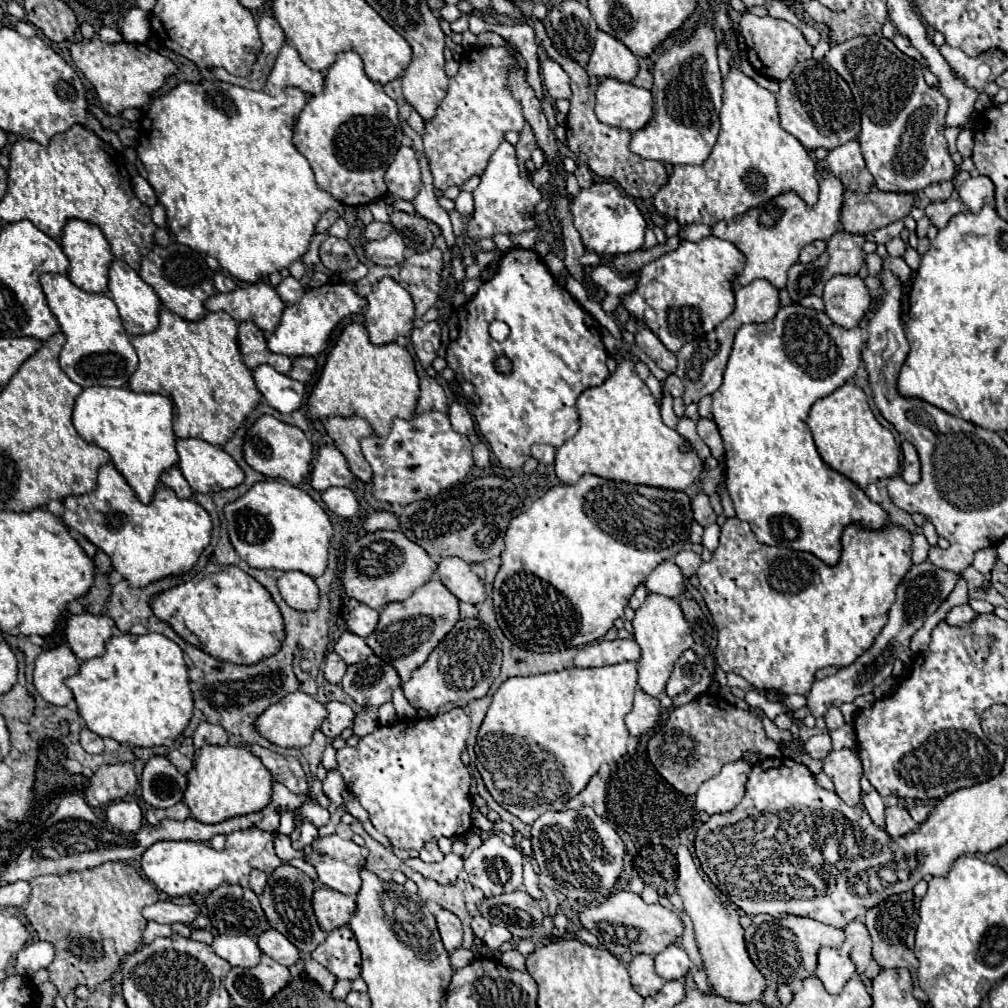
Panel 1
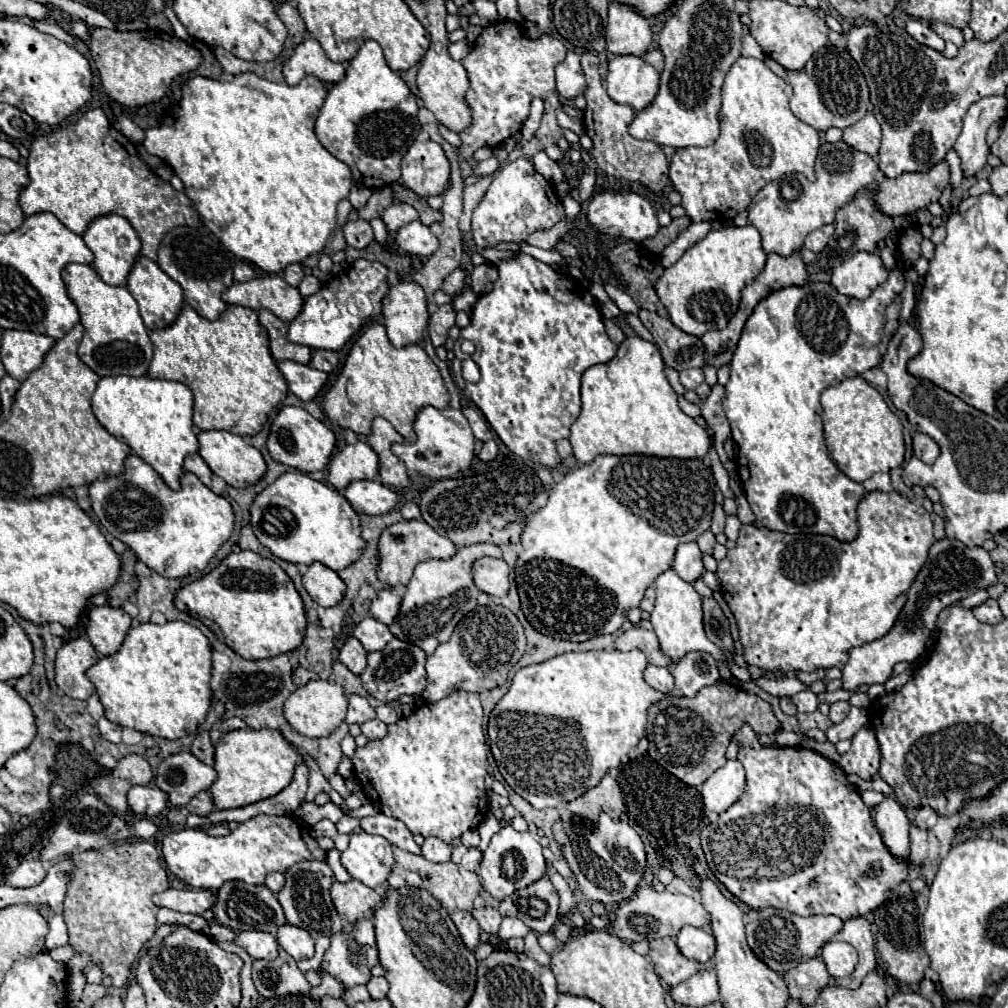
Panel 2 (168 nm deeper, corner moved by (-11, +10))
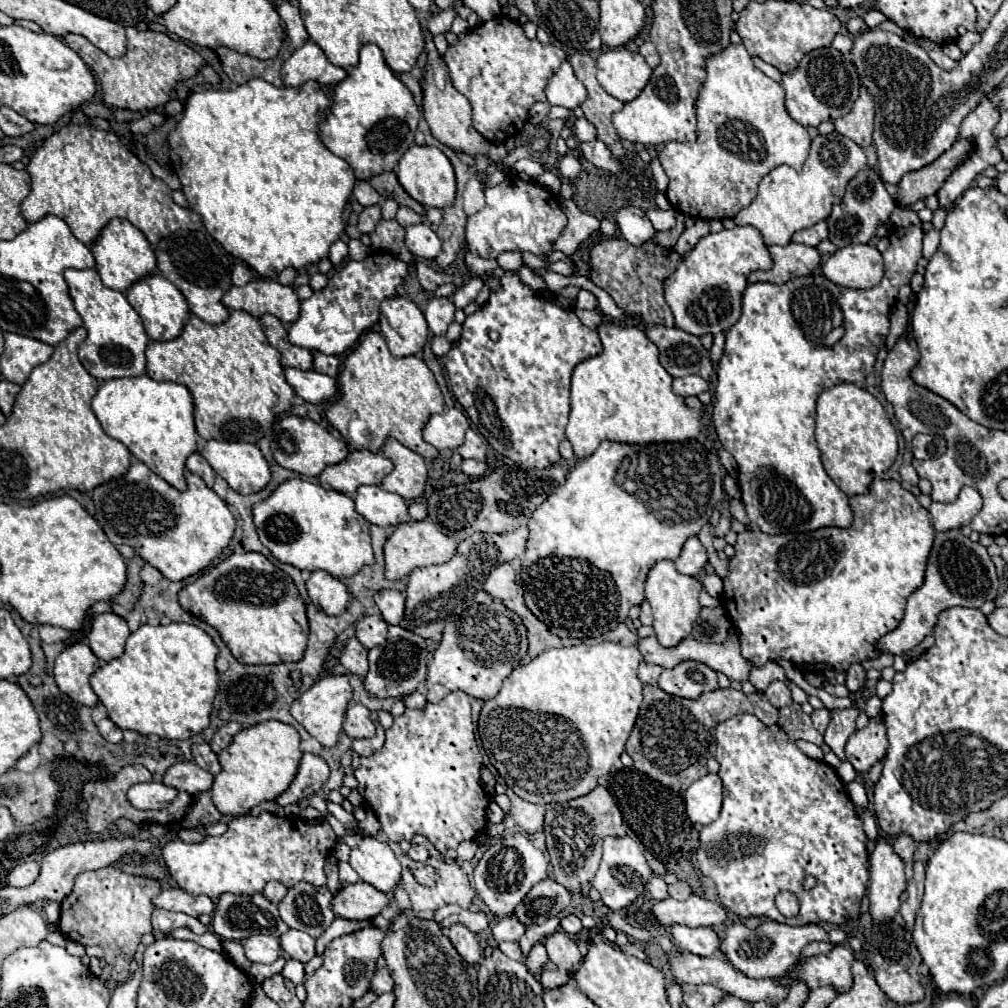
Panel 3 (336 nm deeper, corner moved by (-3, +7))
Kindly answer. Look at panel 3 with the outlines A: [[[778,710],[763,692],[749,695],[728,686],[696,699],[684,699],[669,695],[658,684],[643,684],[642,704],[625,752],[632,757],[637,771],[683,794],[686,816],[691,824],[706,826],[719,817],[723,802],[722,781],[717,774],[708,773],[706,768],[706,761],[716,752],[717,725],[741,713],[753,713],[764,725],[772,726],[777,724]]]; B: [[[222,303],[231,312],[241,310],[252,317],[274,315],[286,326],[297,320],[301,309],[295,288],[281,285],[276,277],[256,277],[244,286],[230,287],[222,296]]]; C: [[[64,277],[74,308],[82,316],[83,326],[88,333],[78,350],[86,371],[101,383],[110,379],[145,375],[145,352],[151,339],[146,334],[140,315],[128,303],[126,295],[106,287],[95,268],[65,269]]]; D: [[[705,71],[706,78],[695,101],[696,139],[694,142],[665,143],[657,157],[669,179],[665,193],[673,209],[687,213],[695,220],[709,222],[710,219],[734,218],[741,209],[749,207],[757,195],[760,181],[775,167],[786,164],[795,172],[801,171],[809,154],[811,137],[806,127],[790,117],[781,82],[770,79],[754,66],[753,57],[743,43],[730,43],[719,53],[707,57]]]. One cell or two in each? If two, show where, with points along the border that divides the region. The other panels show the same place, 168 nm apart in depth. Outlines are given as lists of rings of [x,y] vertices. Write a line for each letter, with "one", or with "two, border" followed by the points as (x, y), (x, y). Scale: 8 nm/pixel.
A: two, border (709, 773), (694, 780), (681, 792)
B: one
C: one
D: one

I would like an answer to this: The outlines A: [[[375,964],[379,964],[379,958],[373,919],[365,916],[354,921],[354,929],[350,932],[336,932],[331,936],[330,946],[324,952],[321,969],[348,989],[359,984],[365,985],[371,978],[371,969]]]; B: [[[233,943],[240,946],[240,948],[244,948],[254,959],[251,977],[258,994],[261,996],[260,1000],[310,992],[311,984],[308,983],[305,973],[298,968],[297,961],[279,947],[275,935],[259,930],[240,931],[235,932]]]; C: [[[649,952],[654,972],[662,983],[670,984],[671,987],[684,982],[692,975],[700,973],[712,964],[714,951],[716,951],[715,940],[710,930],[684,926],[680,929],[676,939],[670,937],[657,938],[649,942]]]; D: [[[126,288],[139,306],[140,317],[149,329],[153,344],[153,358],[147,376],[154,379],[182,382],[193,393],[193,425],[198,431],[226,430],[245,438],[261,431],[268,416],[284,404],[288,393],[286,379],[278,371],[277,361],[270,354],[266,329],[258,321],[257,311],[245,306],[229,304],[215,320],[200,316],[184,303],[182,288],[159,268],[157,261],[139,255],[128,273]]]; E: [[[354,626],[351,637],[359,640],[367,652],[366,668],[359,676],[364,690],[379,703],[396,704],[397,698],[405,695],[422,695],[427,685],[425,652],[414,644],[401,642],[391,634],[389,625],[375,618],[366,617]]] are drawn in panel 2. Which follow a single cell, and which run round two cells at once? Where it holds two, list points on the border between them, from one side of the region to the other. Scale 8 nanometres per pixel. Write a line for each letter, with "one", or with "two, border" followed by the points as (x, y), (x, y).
A: one
B: two, border (279, 947), (276, 957), (271, 959), (254, 959)
C: two, border (675, 939), (674, 943), (677, 949), (686, 958), (697, 961), (706, 967)
D: two, border (183, 302), (177, 316), (170, 323), (164, 327), (149, 331)
E: two, border (394, 637), (382, 649), (367, 653)

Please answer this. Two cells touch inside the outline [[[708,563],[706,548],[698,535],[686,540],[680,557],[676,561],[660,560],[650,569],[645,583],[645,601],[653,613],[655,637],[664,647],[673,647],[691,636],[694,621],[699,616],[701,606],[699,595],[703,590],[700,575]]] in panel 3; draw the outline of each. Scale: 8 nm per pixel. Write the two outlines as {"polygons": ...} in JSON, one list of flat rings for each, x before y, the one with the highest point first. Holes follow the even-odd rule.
{"polygons":[[[698,535,686,540,680,557,677,557,673,563,679,573,691,577,703,575,705,566,708,563,708,555]],[[670,559,660,560,650,569,645,583,645,601,653,613,655,637,664,647,679,645,691,636,693,623,701,611,699,595,702,590,700,577,679,573]]]}

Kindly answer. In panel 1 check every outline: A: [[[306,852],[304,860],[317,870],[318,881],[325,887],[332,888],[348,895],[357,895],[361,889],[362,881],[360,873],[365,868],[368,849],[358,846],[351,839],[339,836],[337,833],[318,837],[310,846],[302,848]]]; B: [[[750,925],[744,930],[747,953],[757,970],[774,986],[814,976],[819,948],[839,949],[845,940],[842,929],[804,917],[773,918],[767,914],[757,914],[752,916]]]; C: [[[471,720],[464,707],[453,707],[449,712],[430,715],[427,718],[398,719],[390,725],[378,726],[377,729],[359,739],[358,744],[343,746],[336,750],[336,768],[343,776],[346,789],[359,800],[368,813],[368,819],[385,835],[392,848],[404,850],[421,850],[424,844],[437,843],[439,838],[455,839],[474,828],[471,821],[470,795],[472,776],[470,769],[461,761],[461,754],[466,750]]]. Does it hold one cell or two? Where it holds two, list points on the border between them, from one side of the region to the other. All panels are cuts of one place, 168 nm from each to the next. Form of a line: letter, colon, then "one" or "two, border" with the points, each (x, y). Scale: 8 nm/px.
A: one
B: one
C: one

